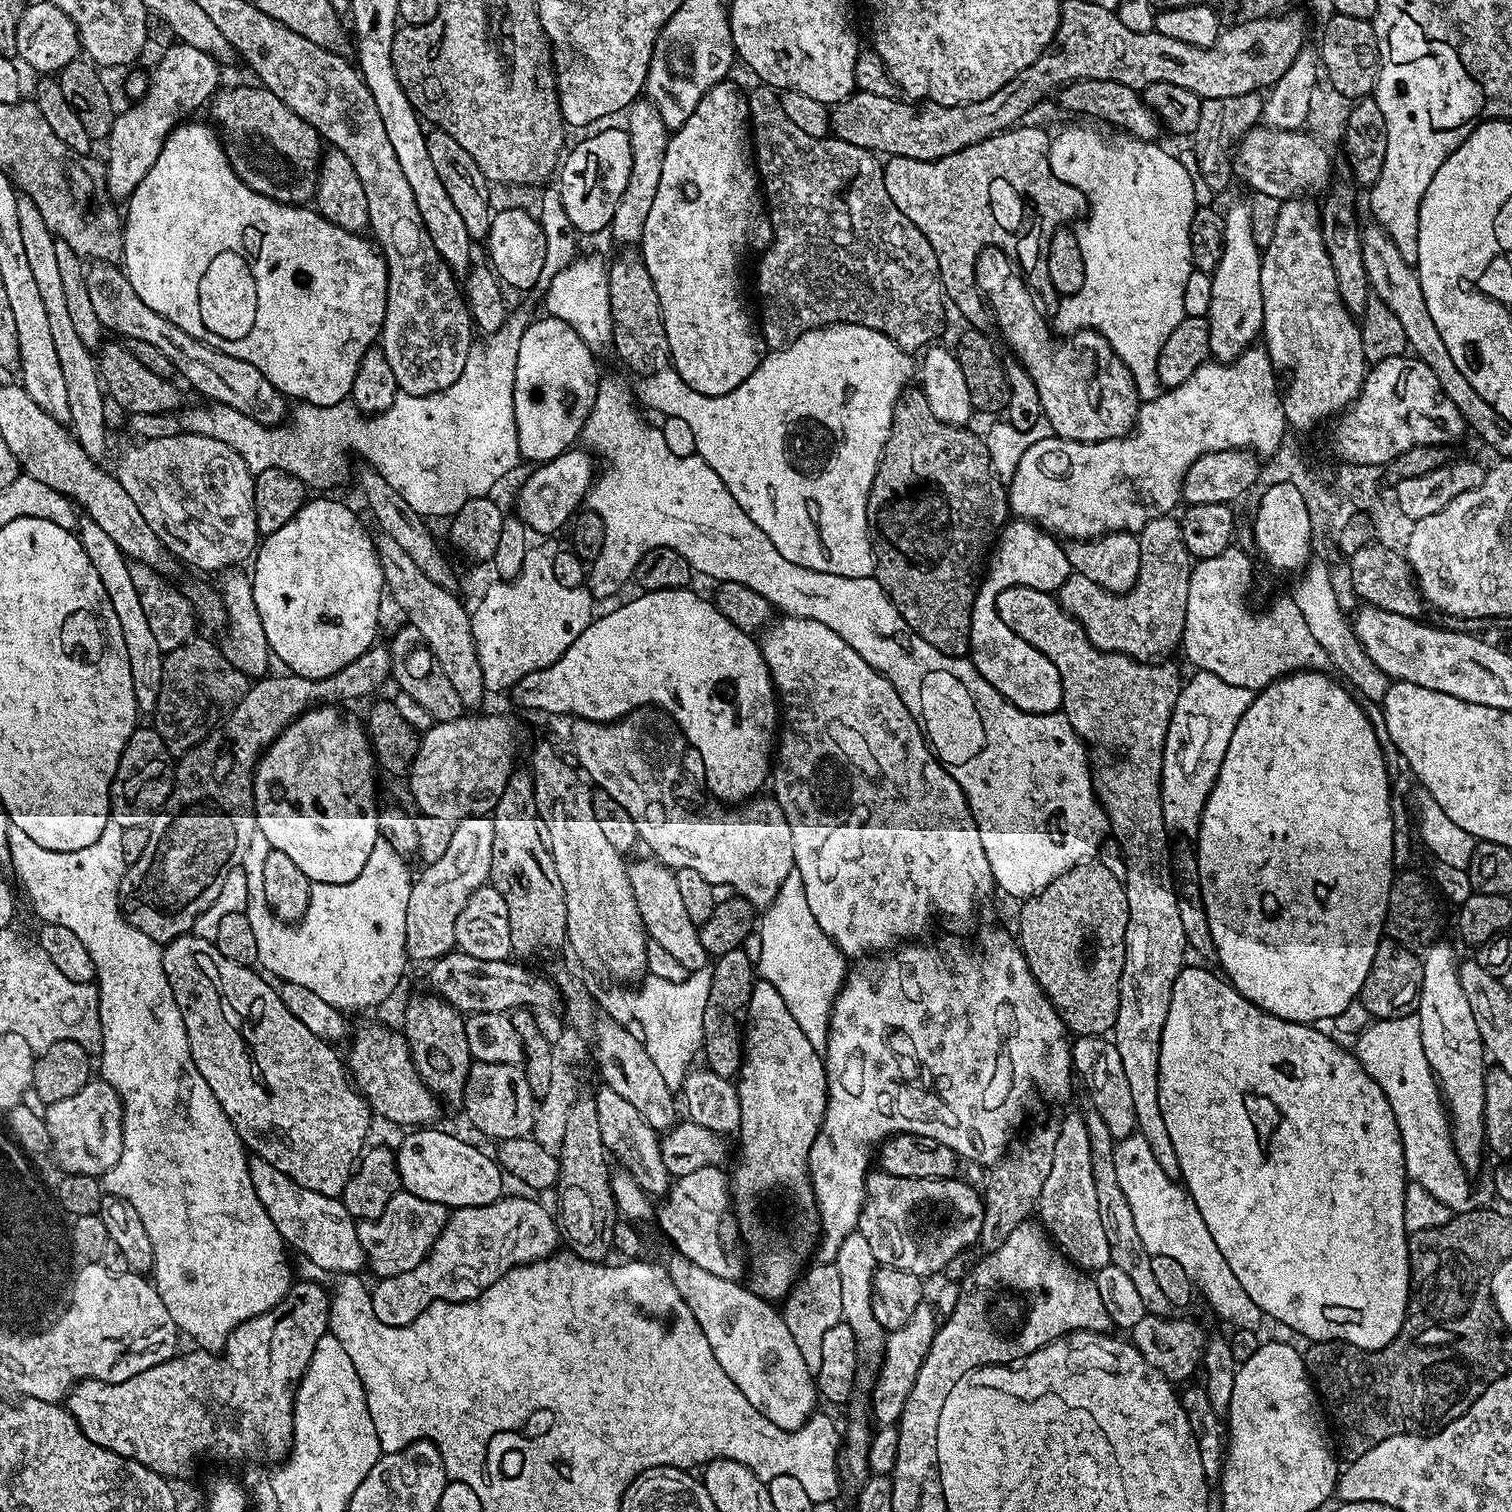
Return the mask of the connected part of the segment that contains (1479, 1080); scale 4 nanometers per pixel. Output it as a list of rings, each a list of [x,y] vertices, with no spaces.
[[[1443,942],[1429,944],[1422,959],[1424,969],[1418,1005],[1422,1050],[1426,1054],[1426,1062],[1430,1062],[1430,1070],[1434,1074],[1436,1085],[1440,1088],[1452,1130],[1454,1150],[1464,1171],[1475,1174],[1480,1168],[1480,1159],[1483,1158],[1486,1148],[1484,1043],[1478,1034],[1478,1025],[1474,1023],[1470,1002],[1466,1002],[1466,994],[1462,991],[1462,982],[1458,978],[1458,955],[1456,956],[1455,950]]]

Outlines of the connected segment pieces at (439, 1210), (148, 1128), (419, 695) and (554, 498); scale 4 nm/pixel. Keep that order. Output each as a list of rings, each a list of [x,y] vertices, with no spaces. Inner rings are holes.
[[[403,1190],[396,1192],[394,1198],[386,1202],[386,1210],[382,1210],[376,1220],[361,1220],[357,1223],[358,1242],[364,1251],[367,1267],[373,1268],[377,1272],[375,1275],[380,1278],[414,1270],[414,1266],[429,1259],[449,1215],[449,1209],[438,1202],[426,1202],[426,1198],[418,1198]]]
[[[109,818],[106,822],[106,830],[102,830],[102,834],[98,834],[98,842],[94,842],[82,850],[59,852],[58,850],[46,850],[46,846],[38,846],[38,842],[34,842],[34,838],[29,838],[23,830],[9,827],[10,868],[16,871],[16,876],[20,879],[20,884],[24,887],[24,892],[28,895],[33,910],[36,911],[37,921],[66,926],[70,929],[82,942],[82,946],[86,946],[96,967],[94,983],[100,993],[100,1025],[104,1031],[104,1041],[100,1043],[98,1049],[98,1055],[100,1055],[100,1060],[98,1056],[98,1072],[104,1081],[119,1094],[120,1102],[124,1106],[122,1154],[116,1165],[104,1173],[102,1187],[105,1193],[126,1199],[138,1210],[139,1217],[142,1218],[142,1223],[146,1228],[146,1234],[149,1235],[150,1242],[153,1243],[156,1293],[162,1298],[162,1306],[166,1306],[166,1310],[170,1310],[170,1318],[174,1318],[177,1329],[183,1335],[185,1332],[196,1343],[193,1345],[199,1346],[203,1351],[219,1353],[223,1349],[224,1343],[228,1341],[229,1334],[239,1324],[270,1310],[288,1293],[288,1289],[294,1283],[294,1275],[292,1276],[292,1268],[288,1265],[287,1254],[289,1255],[289,1253],[286,1251],[283,1238],[278,1234],[278,1226],[274,1226],[274,1222],[270,1222],[270,1214],[266,1214],[266,1206],[262,1206],[262,1202],[258,1202],[258,1194],[254,1194],[254,1182],[250,1182],[250,1170],[248,1169],[249,1153],[246,1151],[244,1143],[241,1142],[236,1127],[230,1122],[226,1110],[222,1110],[218,1098],[214,1098],[210,1086],[206,1086],[206,1078],[202,1078],[202,1074],[198,1074],[198,1066],[194,1066],[194,1058],[190,1054],[190,1046],[188,1045],[186,1026],[182,1022],[178,1002],[174,1002],[170,982],[162,970],[161,945],[146,938],[146,934],[142,934],[142,930],[130,926],[130,922],[124,919],[124,914],[120,910],[120,883],[126,867],[122,858],[123,833],[124,828]]]
[[[405,623],[403,627],[393,634],[392,644],[390,643],[392,653],[391,679],[396,680],[395,687],[418,702],[418,705],[432,716],[433,721],[459,720],[461,716],[465,715],[466,709],[462,698],[458,698],[458,690],[454,690],[450,678],[446,678],[442,666],[438,666],[434,654],[428,649],[428,644],[422,638],[422,634],[418,634],[416,627],[410,623]]]
[[[576,451],[563,452],[558,458],[533,467],[531,469],[533,472],[525,478],[524,485],[516,496],[514,515],[517,520],[524,523],[525,528],[533,533],[541,532],[542,535],[548,536],[551,532],[558,531],[563,524],[565,527],[583,505],[580,503],[585,503],[588,490],[594,484],[593,457],[587,451]]]

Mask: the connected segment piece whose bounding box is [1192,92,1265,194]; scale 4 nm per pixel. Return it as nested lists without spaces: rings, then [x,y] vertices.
[[[1251,92],[1245,96],[1235,96],[1225,100],[1200,101],[1198,126],[1194,133],[1192,147],[1196,152],[1205,182],[1216,194],[1222,194],[1222,191],[1229,186],[1230,180],[1233,180],[1234,166],[1230,157],[1231,150],[1233,146],[1239,144],[1240,139],[1249,130],[1261,123],[1264,101],[1265,97],[1260,92]]]

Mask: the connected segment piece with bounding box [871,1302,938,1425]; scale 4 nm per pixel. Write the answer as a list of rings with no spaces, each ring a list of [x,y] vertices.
[[[922,1302],[910,1314],[906,1326],[891,1329],[884,1342],[884,1351],[879,1357],[880,1373],[876,1376],[876,1385],[872,1388],[872,1416],[877,1425],[896,1424],[899,1421],[906,1398],[910,1398],[910,1390],[916,1381],[918,1370],[922,1370],[922,1362],[934,1340],[938,1327],[938,1316],[933,1305]]]

